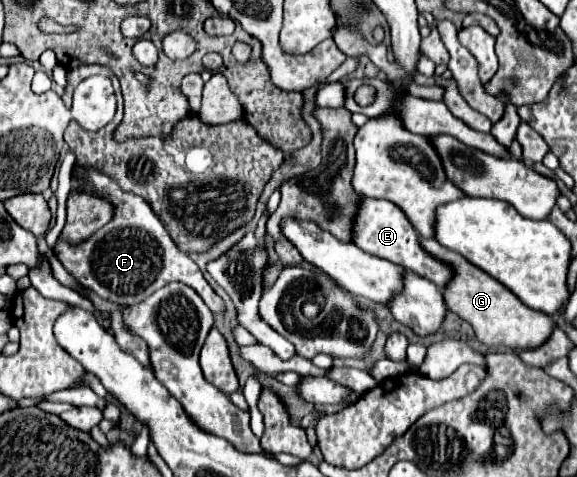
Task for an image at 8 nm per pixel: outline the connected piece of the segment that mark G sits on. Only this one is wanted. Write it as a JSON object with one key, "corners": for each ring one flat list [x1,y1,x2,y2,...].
{"corners":[[419,239,419,243,431,257,435,257,437,261,443,261,445,265,451,265,453,277,441,289,445,305,451,313,459,315,463,321,467,321,473,327,473,331,481,343,485,343,489,347,505,345,505,347,513,347,513,349,533,349,551,335,555,323,549,315,529,309,505,285,499,285,499,281,495,281,493,277,487,277,487,273,483,273,479,267,471,265,459,253,443,249,435,239]]}

